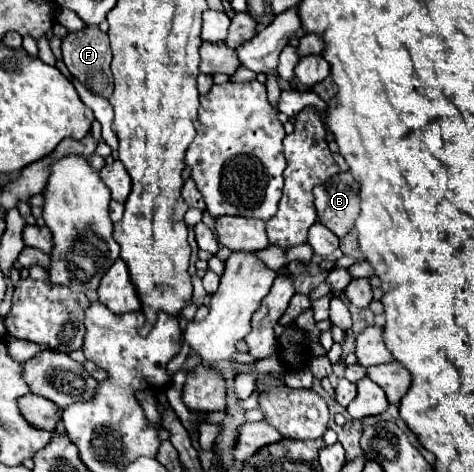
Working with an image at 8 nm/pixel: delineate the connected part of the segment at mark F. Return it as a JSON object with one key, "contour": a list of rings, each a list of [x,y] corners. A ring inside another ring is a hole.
{"contour":[[[96,25],[68,33],[62,39],[62,59],[68,71],[92,93],[98,93],[106,99],[112,95],[110,41],[108,35]]]}

